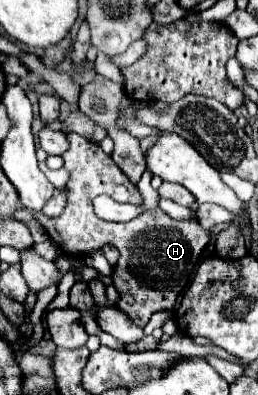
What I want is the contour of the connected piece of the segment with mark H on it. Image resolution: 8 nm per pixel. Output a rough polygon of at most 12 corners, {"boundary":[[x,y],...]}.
{"boundary":[[68,133],[68,201],[44,229],[70,255],[120,251],[116,307],[138,327],[172,309],[212,233],[146,209],[98,143]]}

